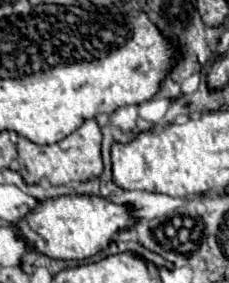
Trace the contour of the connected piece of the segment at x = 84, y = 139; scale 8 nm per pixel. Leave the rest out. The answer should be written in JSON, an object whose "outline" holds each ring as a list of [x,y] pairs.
{"outline":[[[88,119],[82,123],[80,129],[76,129],[66,139],[54,143],[54,145],[36,145],[28,141],[26,137],[18,137],[18,171],[24,177],[28,185],[40,183],[42,179],[48,179],[52,185],[68,185],[70,181],[92,181],[102,175],[104,163],[102,163],[102,133],[94,119]]]}

